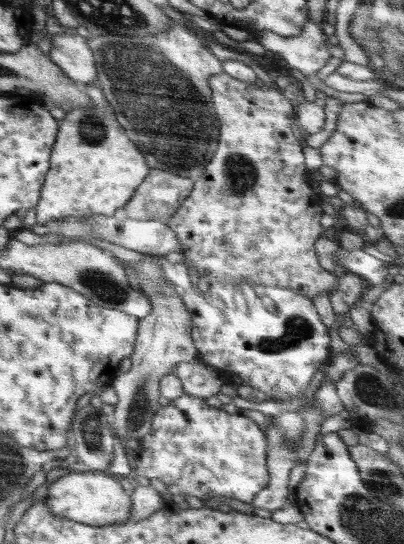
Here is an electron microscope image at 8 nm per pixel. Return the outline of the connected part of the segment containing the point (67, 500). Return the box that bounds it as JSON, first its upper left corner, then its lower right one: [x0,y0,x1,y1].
[44,466,131,527]

